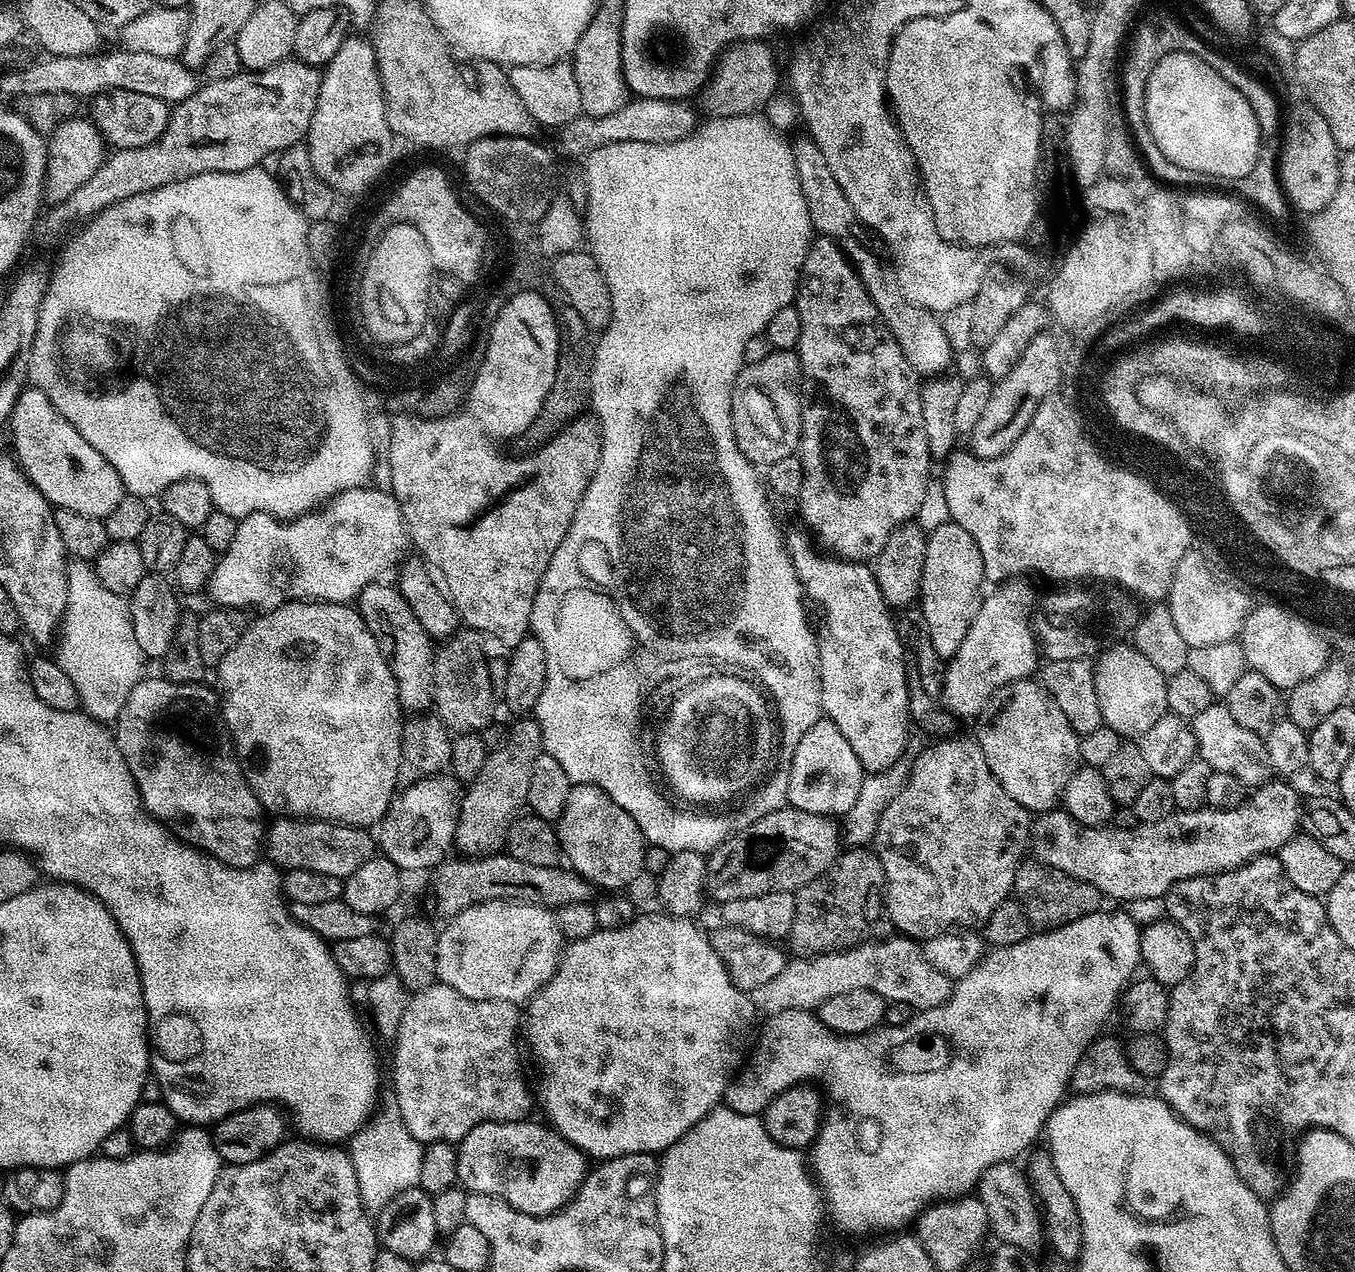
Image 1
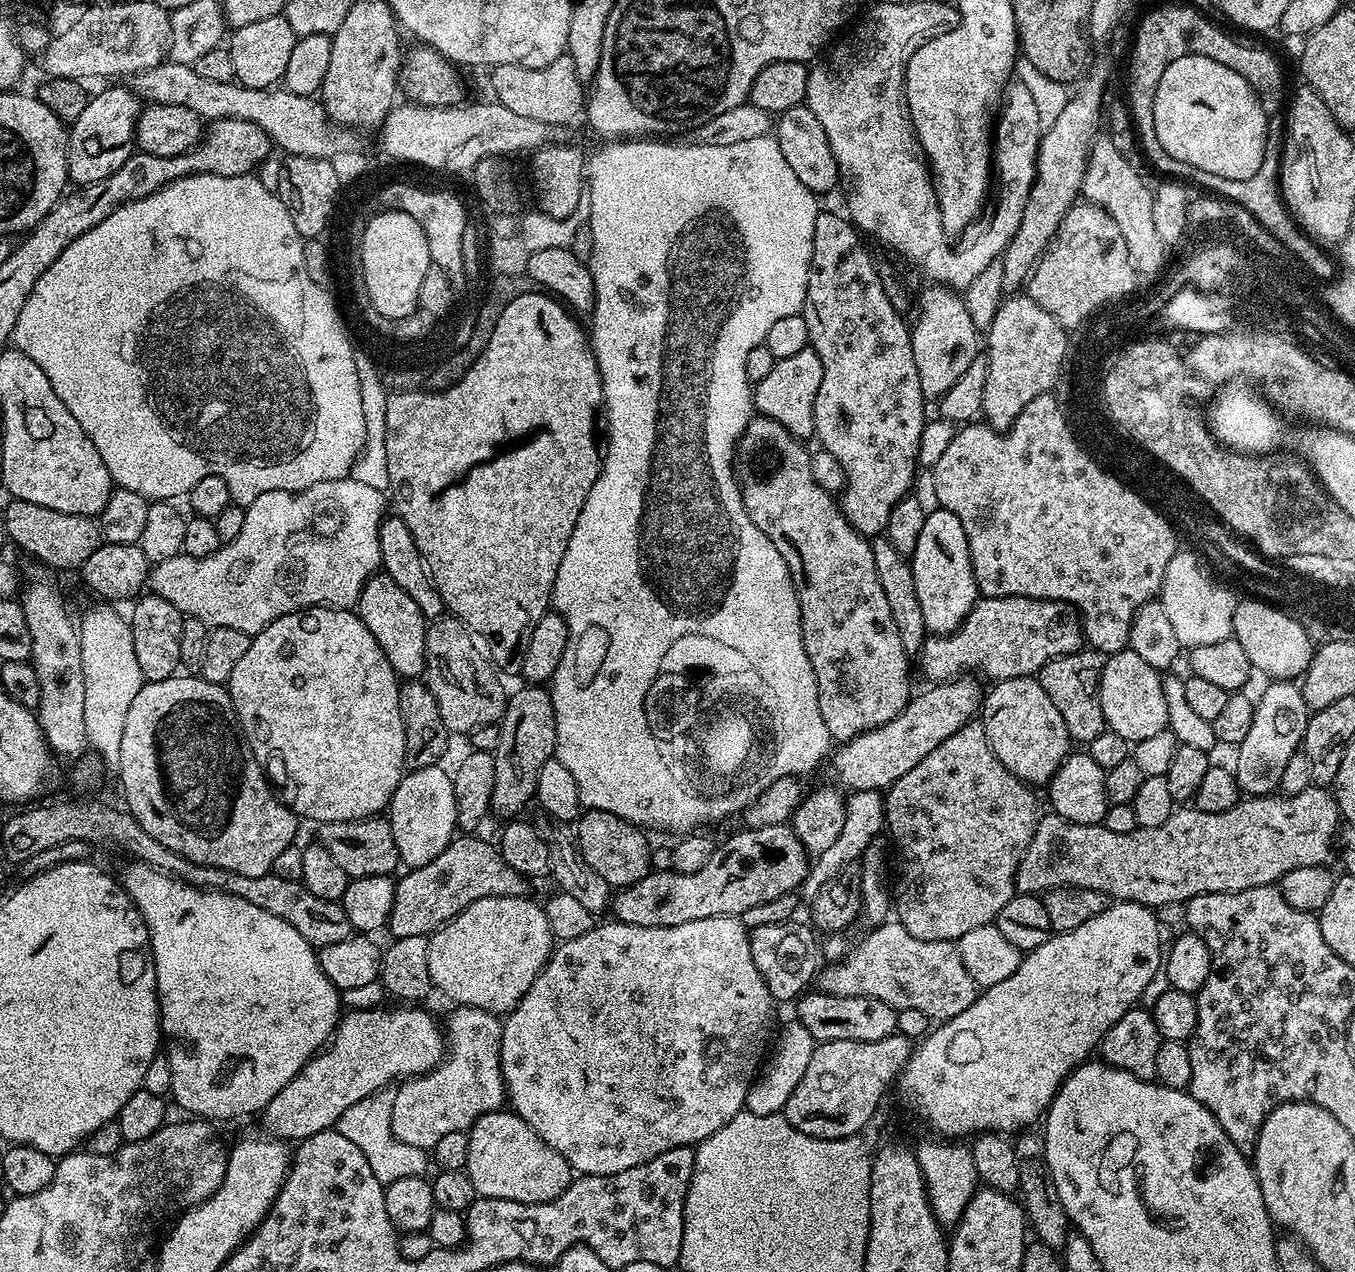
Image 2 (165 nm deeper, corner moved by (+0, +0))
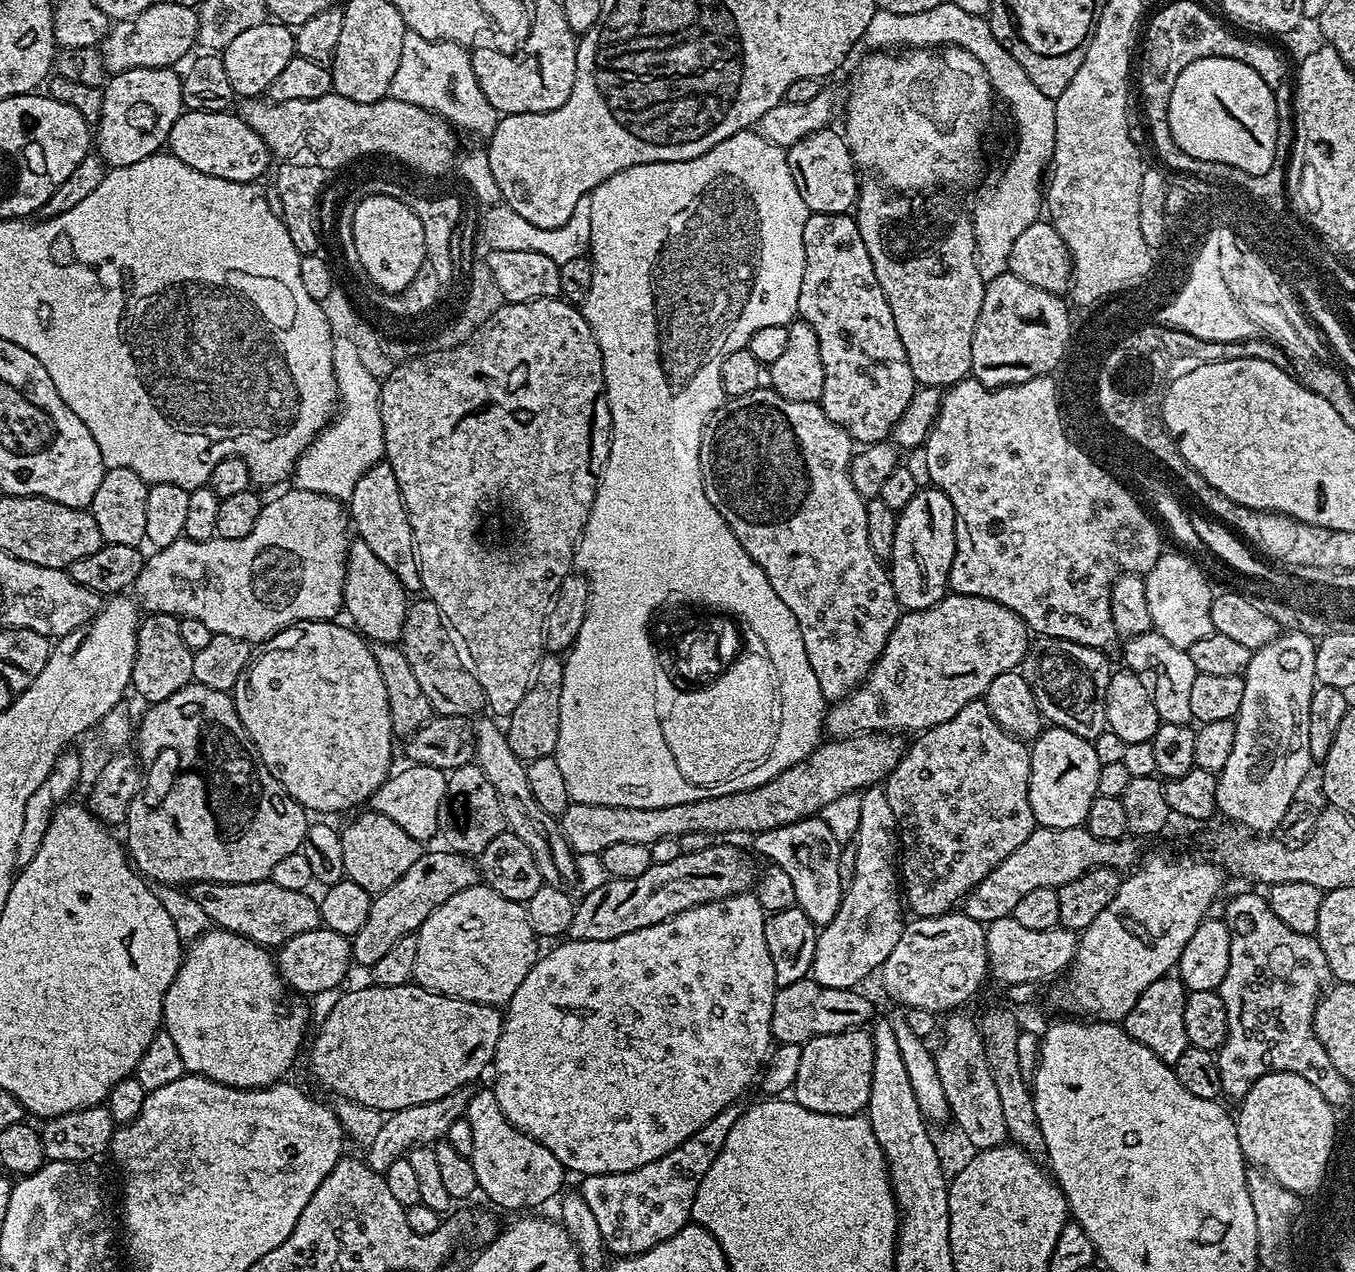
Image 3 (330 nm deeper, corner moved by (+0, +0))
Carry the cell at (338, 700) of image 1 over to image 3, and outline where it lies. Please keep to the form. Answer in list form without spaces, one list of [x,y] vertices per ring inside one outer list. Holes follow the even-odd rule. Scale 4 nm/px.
[[[303,620],[297,624],[291,624],[289,628],[284,628],[281,632],[275,632],[253,651],[252,658],[248,661],[248,669],[238,678],[234,689],[238,718],[246,734],[250,734],[260,755],[260,761],[264,763],[266,770],[270,770],[270,774],[274,774],[276,781],[312,814],[346,812],[358,804],[367,805],[372,795],[386,783],[394,768],[392,766],[394,733],[390,722],[390,702],[386,702],[386,682],[382,682],[382,670],[378,670],[378,662],[374,662],[372,644],[361,636],[355,627],[340,623],[331,620]]]

